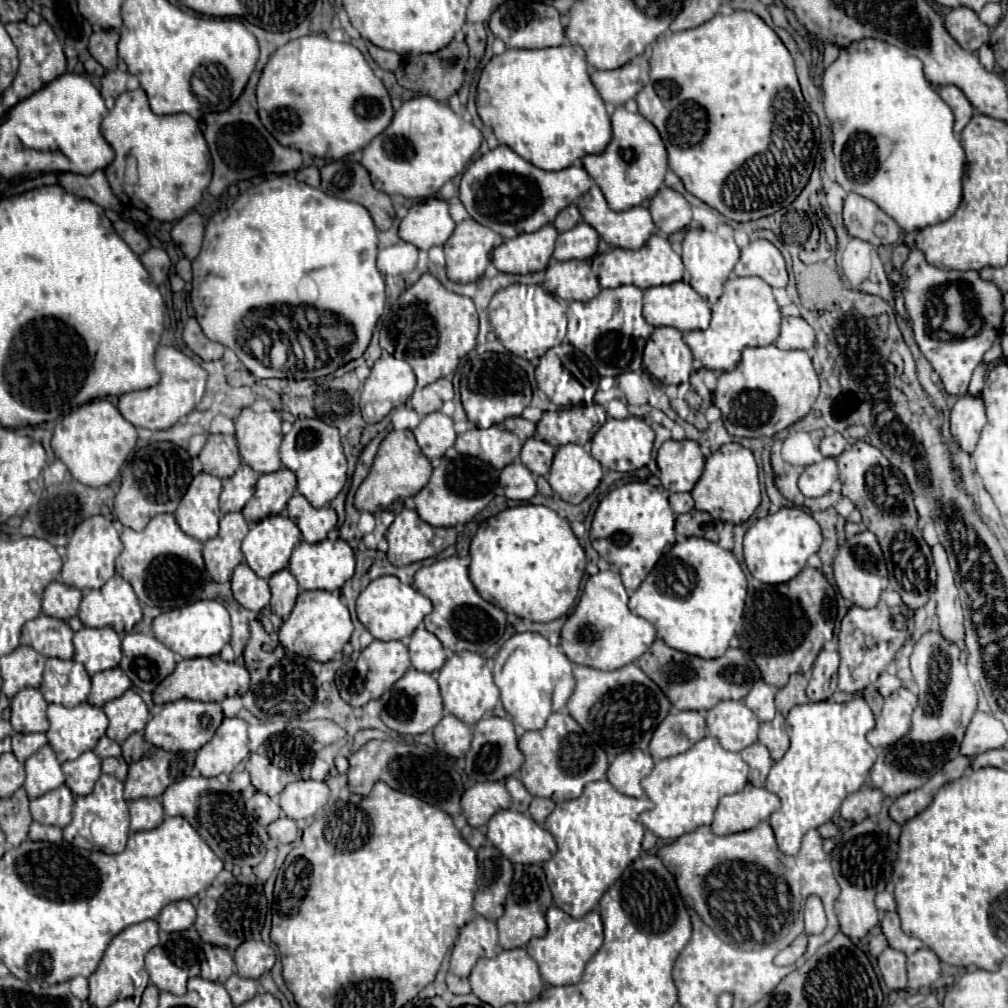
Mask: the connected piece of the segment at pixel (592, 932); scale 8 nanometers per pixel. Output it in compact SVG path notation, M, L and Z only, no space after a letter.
M551 905L547 909L547 913L545 913L545 919L547 919L549 931L547 931L545 937L537 937L537 939L531 939L527 943L529 955L537 961L541 977L543 977L545 983L549 983L549 985L573 985L573 983L579 983L587 961L603 945L603 923L601 923L599 913L591 911L589 915L581 917L581 919L573 919L571 915L567 915L559 907Z

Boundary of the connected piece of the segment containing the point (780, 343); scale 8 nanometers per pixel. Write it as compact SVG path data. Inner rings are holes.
M783 317L781 335L775 343L779 349L811 349L815 345L815 331L803 317Z

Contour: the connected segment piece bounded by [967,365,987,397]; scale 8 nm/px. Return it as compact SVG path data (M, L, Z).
M979 365L977 371L973 373L973 379L971 379L969 389L967 389L967 393L969 393L971 397L977 397L977 395L979 395L979 391L981 391L981 387L983 387L983 383L985 383L985 375L987 375L987 365Z

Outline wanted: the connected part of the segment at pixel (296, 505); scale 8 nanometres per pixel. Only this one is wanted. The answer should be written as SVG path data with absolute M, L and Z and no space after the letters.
M295 493L287 503L287 515L297 523L303 539L307 543L317 543L327 537L337 525L337 513L331 507L315 509L301 493Z

